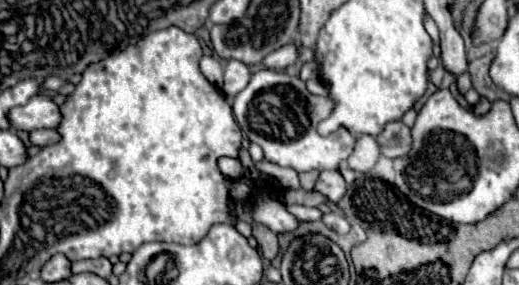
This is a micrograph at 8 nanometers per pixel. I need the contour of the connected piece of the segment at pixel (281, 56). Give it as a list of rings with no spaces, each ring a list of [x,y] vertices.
[[[287,44],[287,46],[271,52],[271,54],[265,58],[265,66],[271,68],[271,70],[285,70],[287,66],[295,64],[297,58],[299,58],[297,46],[295,46],[295,44]]]

